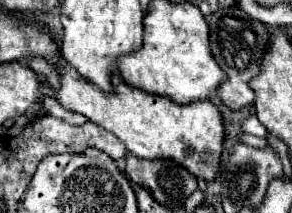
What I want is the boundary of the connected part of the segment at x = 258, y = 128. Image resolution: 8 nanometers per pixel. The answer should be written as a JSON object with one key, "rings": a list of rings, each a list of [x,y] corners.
{"rings":[[[249,117],[249,119],[245,119],[245,123],[243,123],[243,131],[245,131],[245,133],[251,133],[251,135],[257,135],[257,137],[265,137],[265,135],[267,135],[267,129],[259,123],[257,117]]]}

